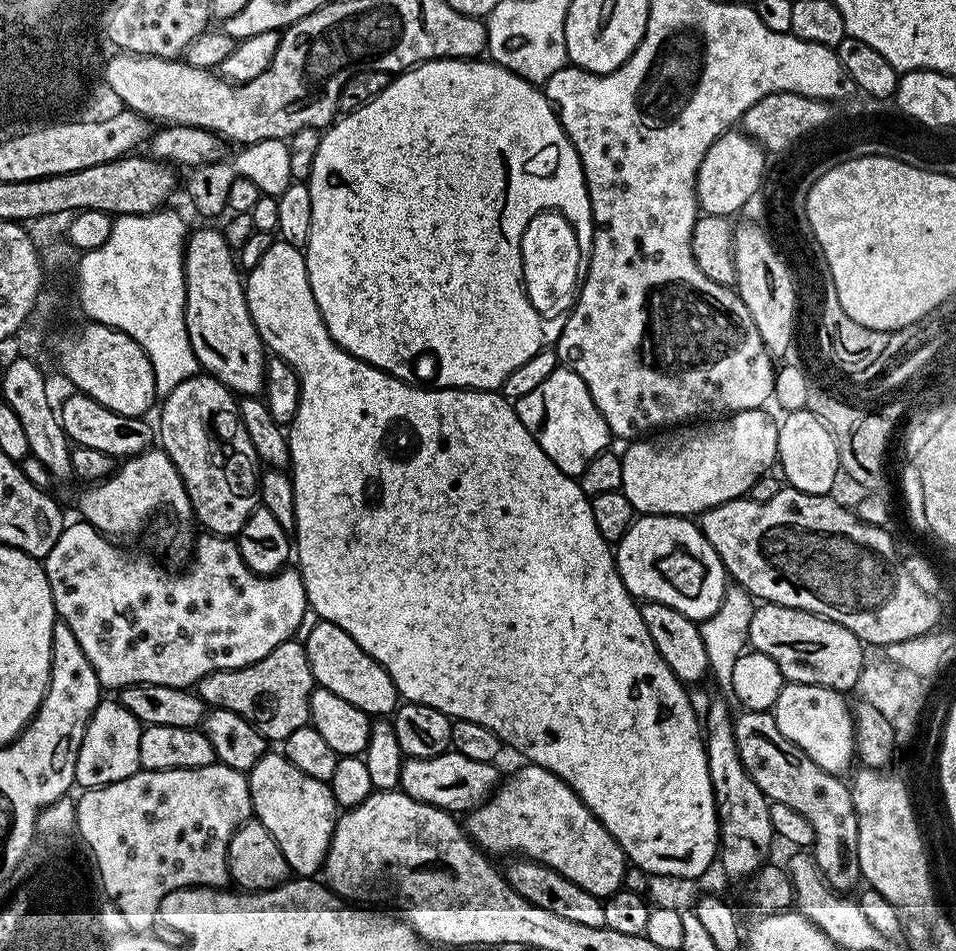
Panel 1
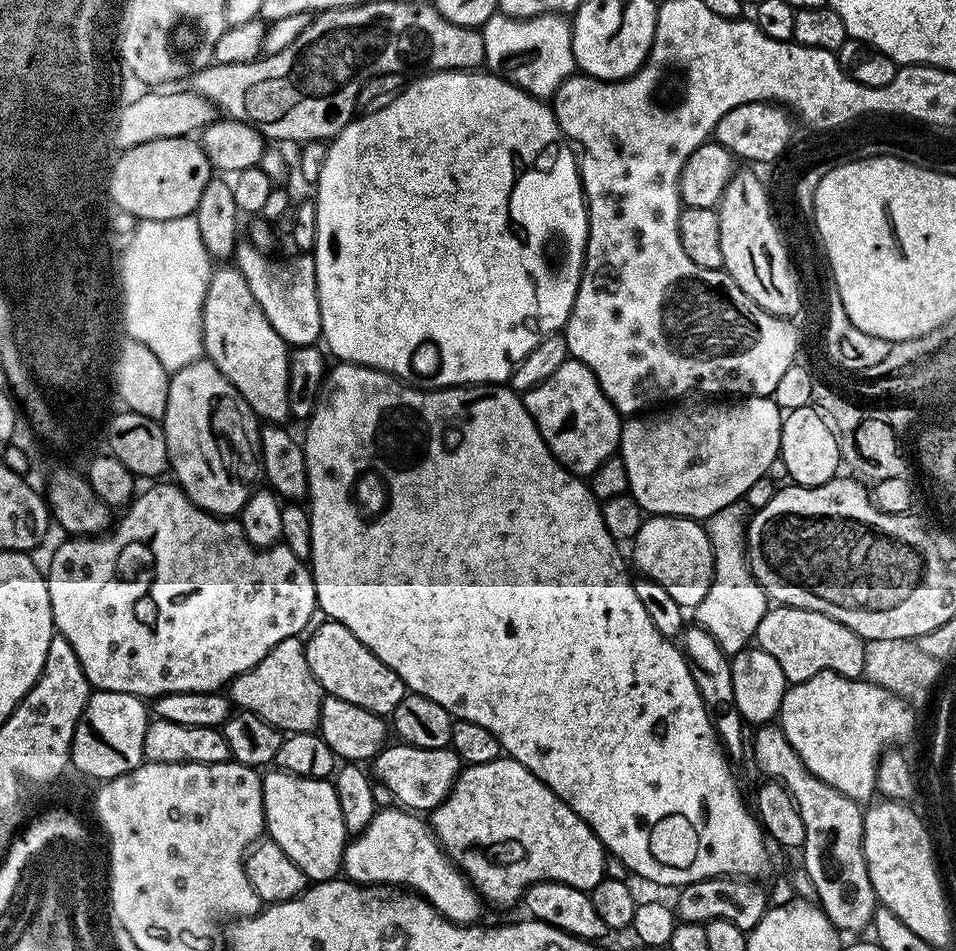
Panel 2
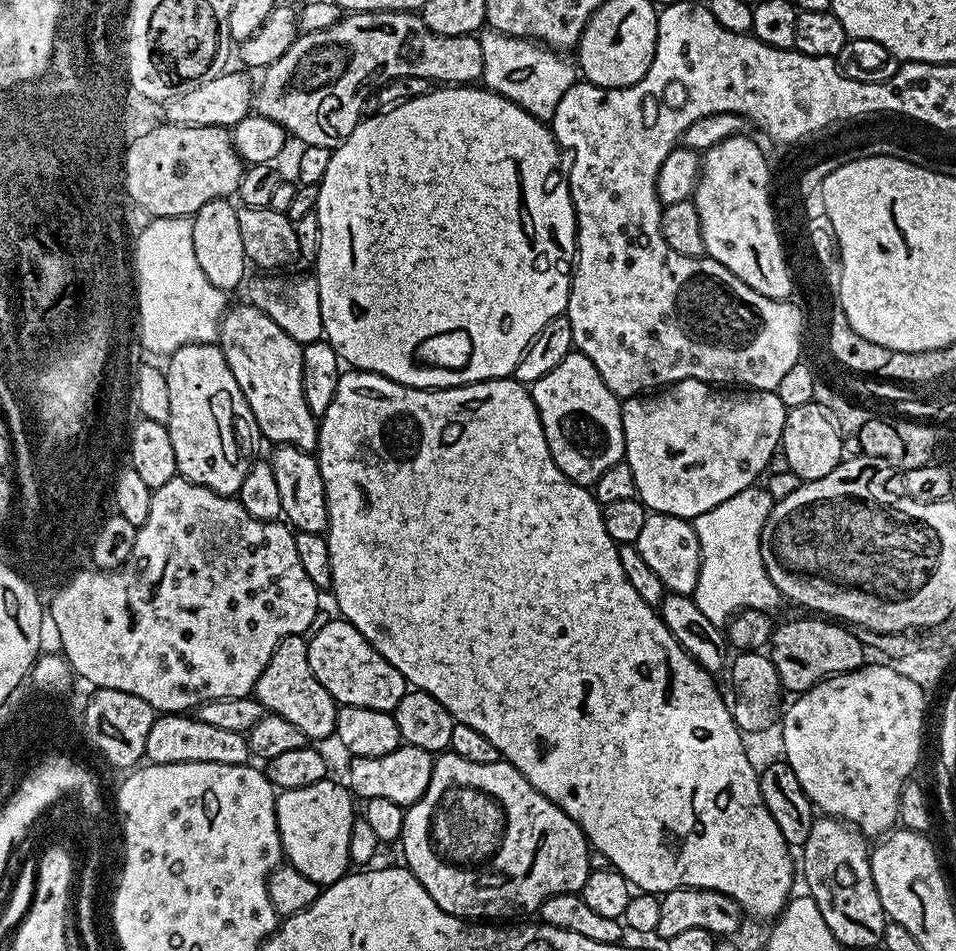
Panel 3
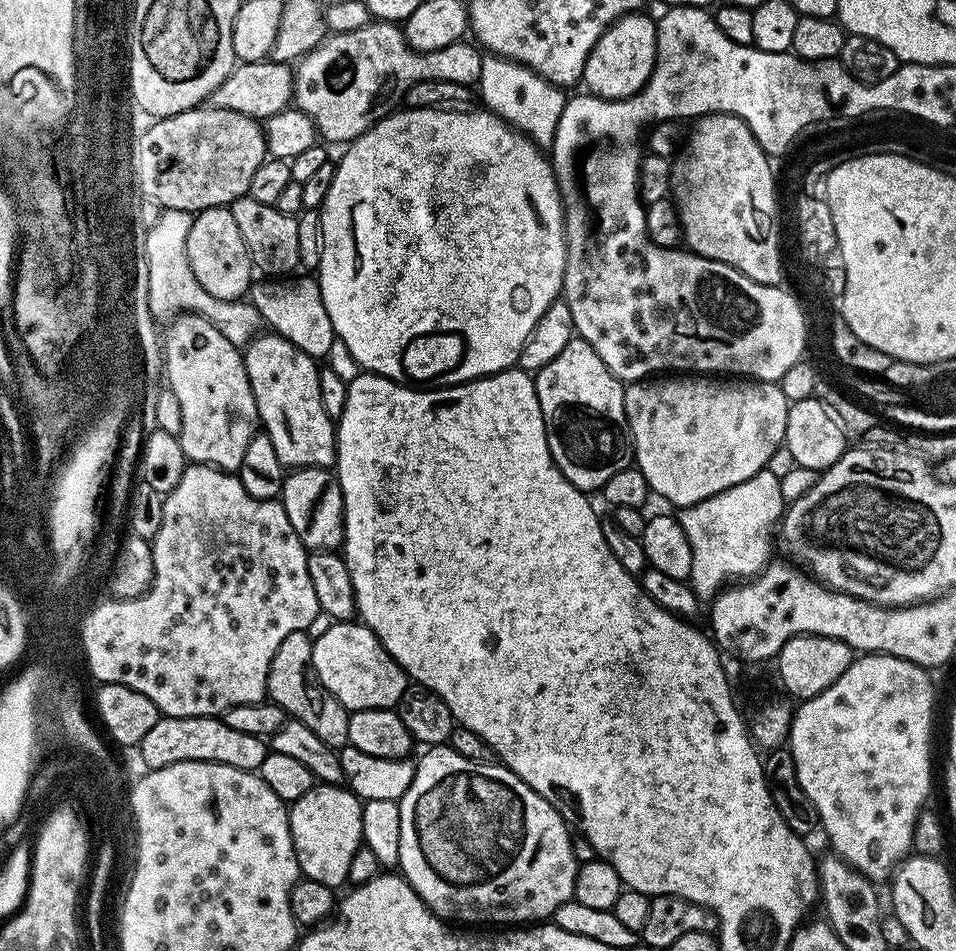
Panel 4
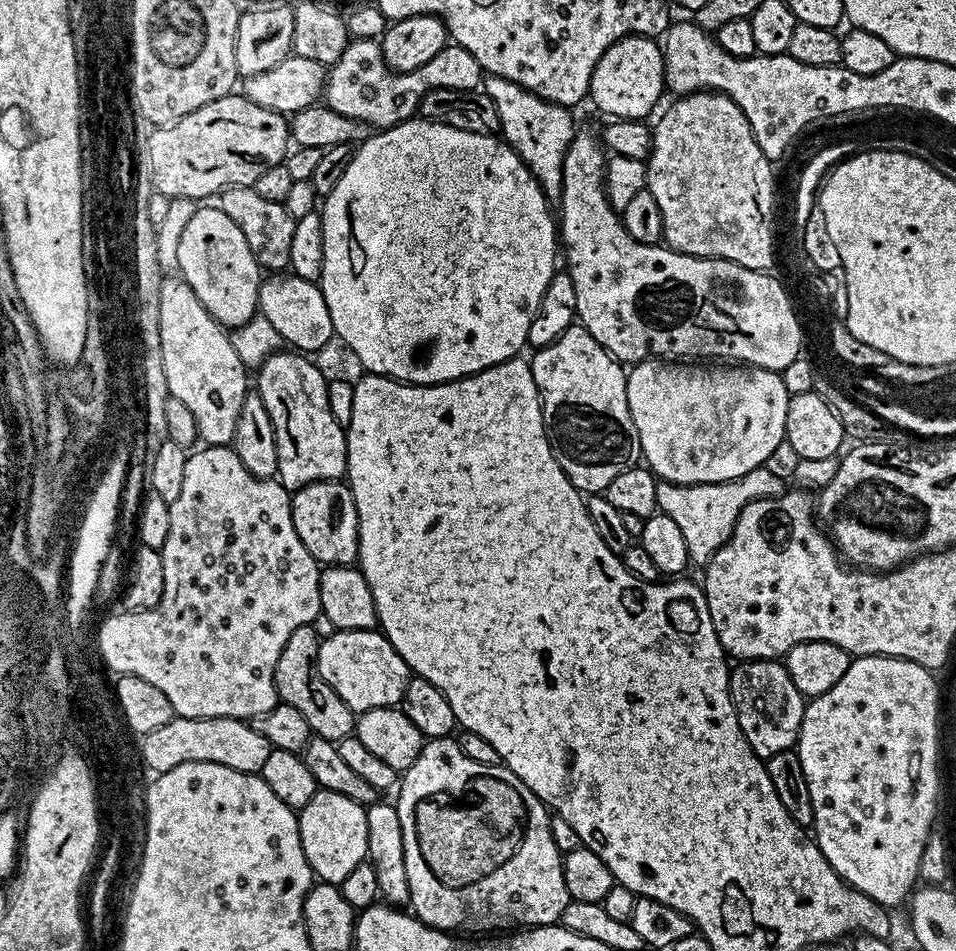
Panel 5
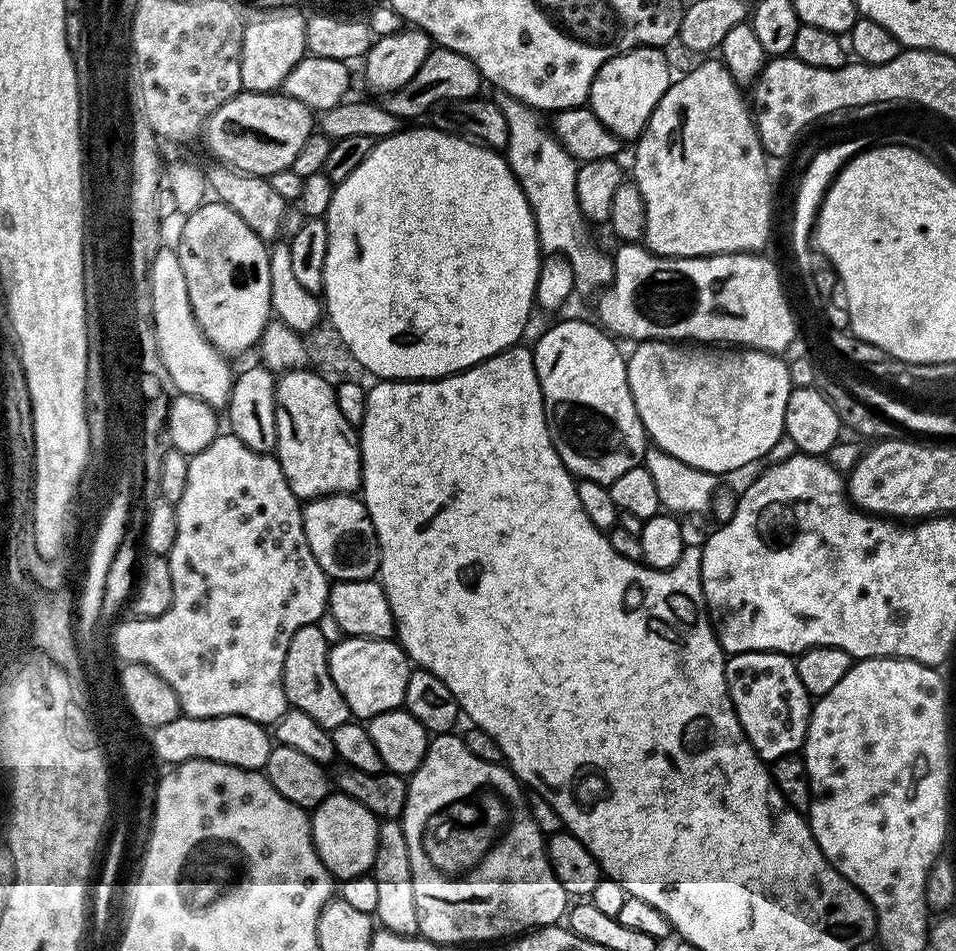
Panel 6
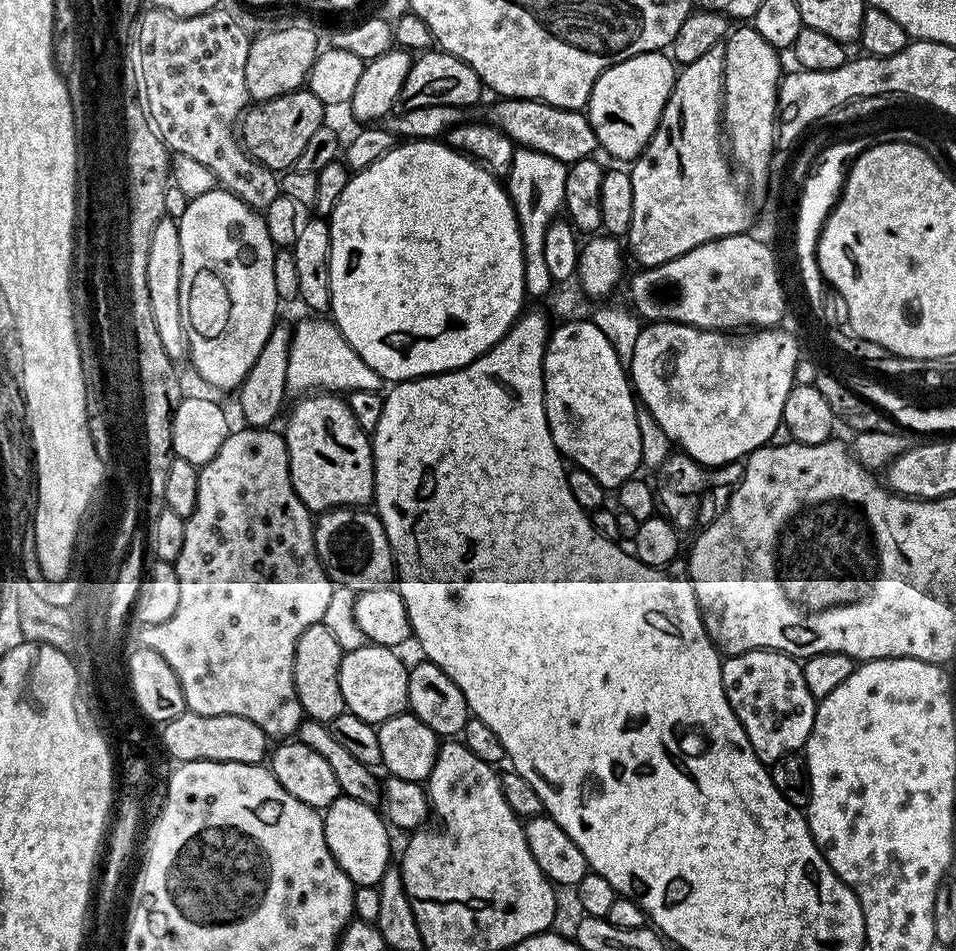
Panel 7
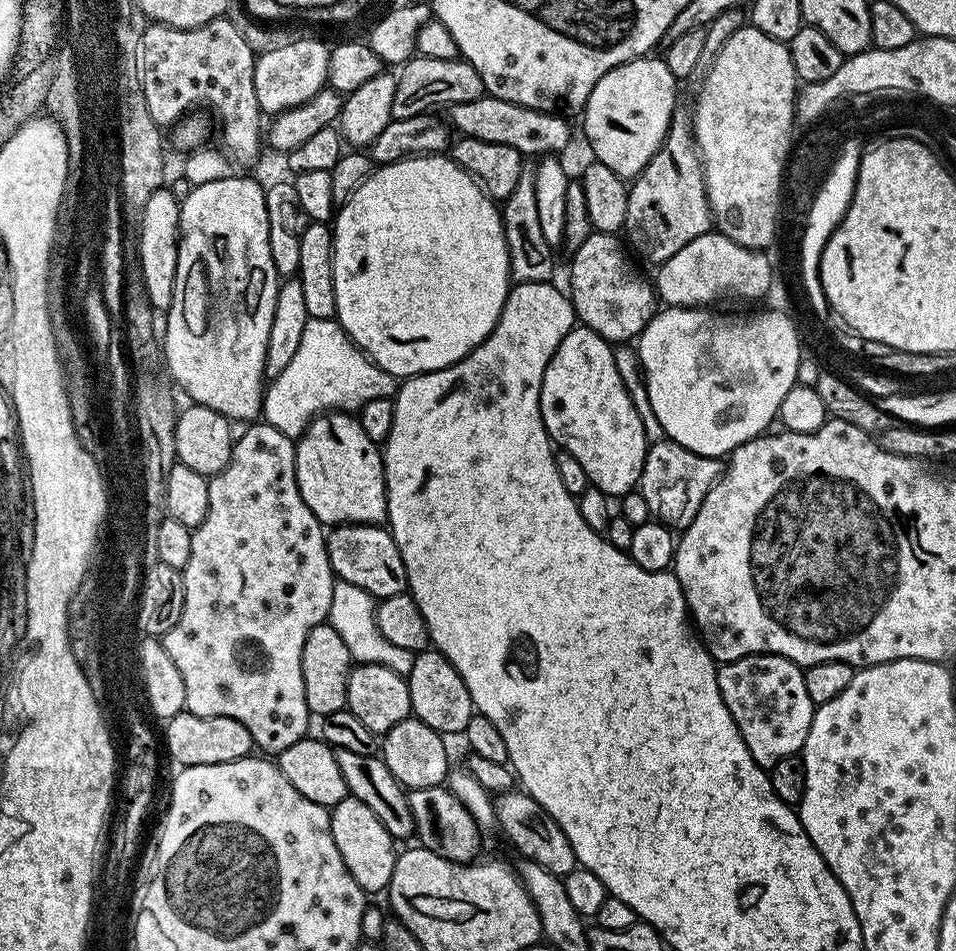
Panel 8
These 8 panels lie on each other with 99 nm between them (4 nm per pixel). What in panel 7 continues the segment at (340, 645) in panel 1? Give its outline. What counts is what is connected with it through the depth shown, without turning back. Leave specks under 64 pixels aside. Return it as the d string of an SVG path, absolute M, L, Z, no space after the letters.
M367 642L358 650L344 653L338 670L338 686L342 686L347 711L379 726L407 709L409 665L400 661L400 655L399 651Z

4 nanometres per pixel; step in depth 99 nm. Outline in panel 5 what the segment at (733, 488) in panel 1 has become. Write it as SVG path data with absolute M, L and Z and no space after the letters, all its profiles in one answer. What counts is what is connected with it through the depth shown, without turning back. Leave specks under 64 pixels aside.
M659 358L641 360L640 363L631 365L626 375L628 385L626 394L630 402L630 414L634 418L634 426L638 430L642 460L647 467L656 473L661 481L671 484L700 484L700 483L726 483L728 480L742 478L755 468L765 467L768 459L776 452L779 444L785 443L784 431L786 430L786 410L790 399L781 373L771 372L768 368L754 368L751 366L716 366L720 368L707 368L704 362L665 362Z

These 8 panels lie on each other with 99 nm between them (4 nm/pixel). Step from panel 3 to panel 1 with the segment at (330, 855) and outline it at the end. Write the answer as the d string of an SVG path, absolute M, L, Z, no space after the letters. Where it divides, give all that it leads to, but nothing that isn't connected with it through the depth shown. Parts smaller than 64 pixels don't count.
M269 750L262 759L247 773L250 786L250 802L252 803L252 816L259 820L266 830L278 842L282 854L286 858L289 869L297 877L312 878L324 867L324 859L330 846L330 838L334 834L338 805L331 787L318 778L310 778L310 774L302 774L294 762L290 762L279 751Z

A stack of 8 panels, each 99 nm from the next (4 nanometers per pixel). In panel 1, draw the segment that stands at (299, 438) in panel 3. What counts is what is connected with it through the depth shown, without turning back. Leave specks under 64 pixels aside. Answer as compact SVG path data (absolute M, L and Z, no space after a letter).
M200 228L187 237L184 246L184 321L190 338L190 346L196 355L197 365L207 375L213 376L241 397L259 397L264 390L264 366L266 349L258 330L250 318L248 299L244 293L245 281L238 267L234 248L216 228Z

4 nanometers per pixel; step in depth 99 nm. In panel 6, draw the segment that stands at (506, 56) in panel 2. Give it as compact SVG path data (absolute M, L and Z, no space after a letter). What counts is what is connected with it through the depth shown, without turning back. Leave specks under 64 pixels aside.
M503 94L495 97L496 105L506 114L508 147L506 149L507 171L516 175L516 188L524 195L527 207L534 214L541 253L560 252L570 258L574 266L576 292L595 297L608 287L614 278L614 260L592 241L588 234L590 225L578 206L576 194L576 169L578 161L556 141L555 136L540 119L541 113L530 108L513 96Z

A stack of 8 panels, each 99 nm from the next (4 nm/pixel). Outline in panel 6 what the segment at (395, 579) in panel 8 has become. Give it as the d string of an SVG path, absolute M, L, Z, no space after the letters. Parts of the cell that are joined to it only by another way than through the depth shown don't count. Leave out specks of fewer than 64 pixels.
M359 495L318 496L315 500L307 501L302 508L302 526L306 530L306 542L310 546L310 554L314 554L314 559L318 561L318 566L322 566L329 581L371 580L379 573L380 551L374 534L374 522L370 522L370 514Z

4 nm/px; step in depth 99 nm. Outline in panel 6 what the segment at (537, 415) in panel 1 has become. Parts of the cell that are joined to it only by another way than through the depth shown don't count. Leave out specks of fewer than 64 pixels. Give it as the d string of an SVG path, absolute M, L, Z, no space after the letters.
M560 320L553 328L548 328L540 337L537 338L536 344L532 348L532 361L534 362L534 370L536 377L540 383L542 390L542 398L544 399L544 413L548 419L548 429L552 435L554 446L558 450L558 454L562 458L562 462L567 466L568 471L573 477L581 480L593 480L599 484L610 485L614 482L614 478L619 478L621 474L626 474L626 470L634 470L641 467L644 462L644 453L650 447L648 433L644 431L642 422L638 418L638 410L634 406L634 398L630 394L630 386L628 385L628 362L625 353L620 353L620 348L616 344L617 341L599 323L591 324L588 320Z

